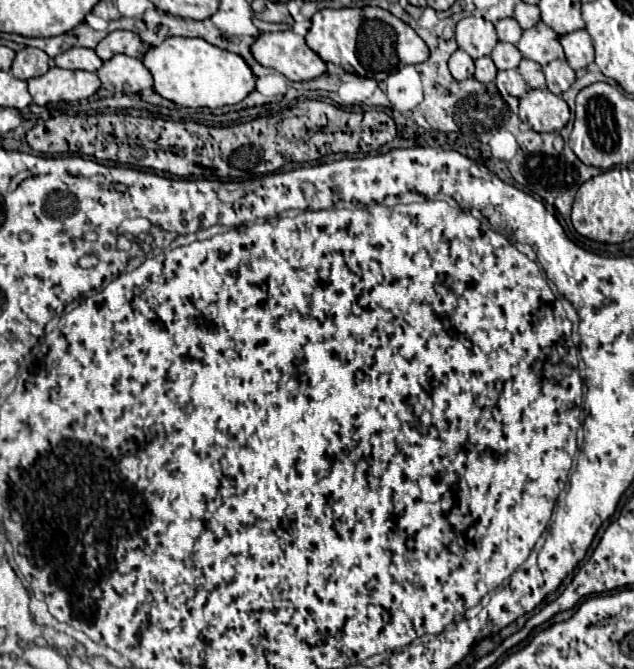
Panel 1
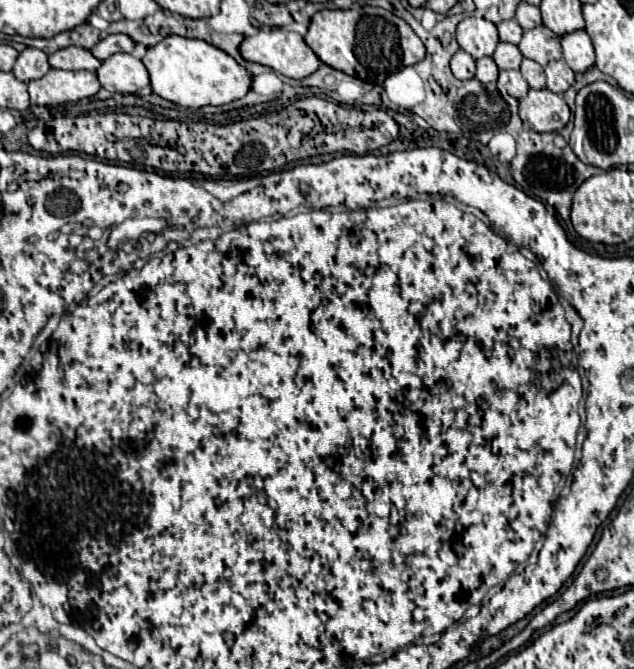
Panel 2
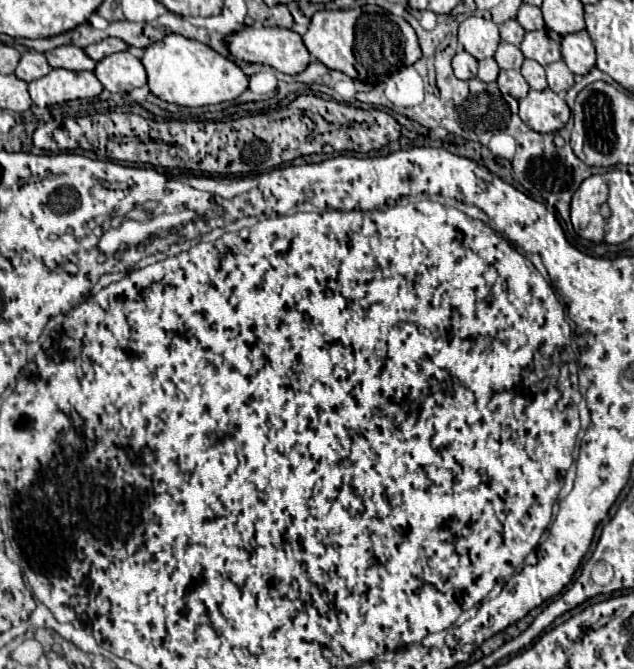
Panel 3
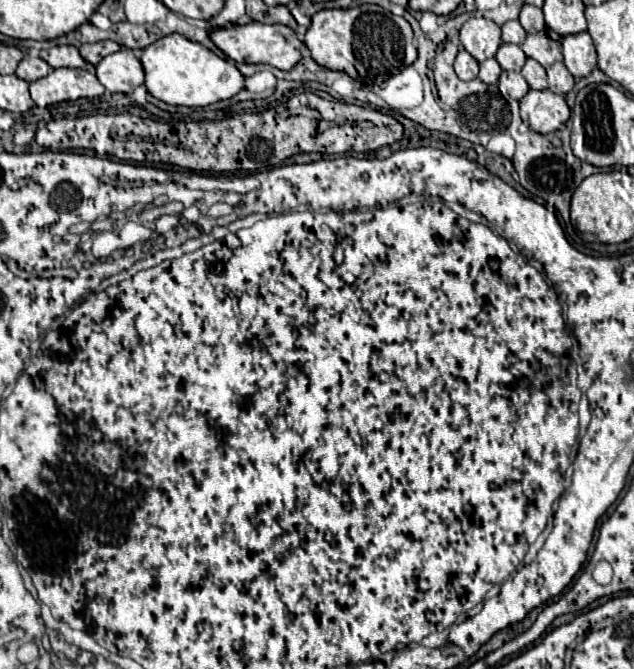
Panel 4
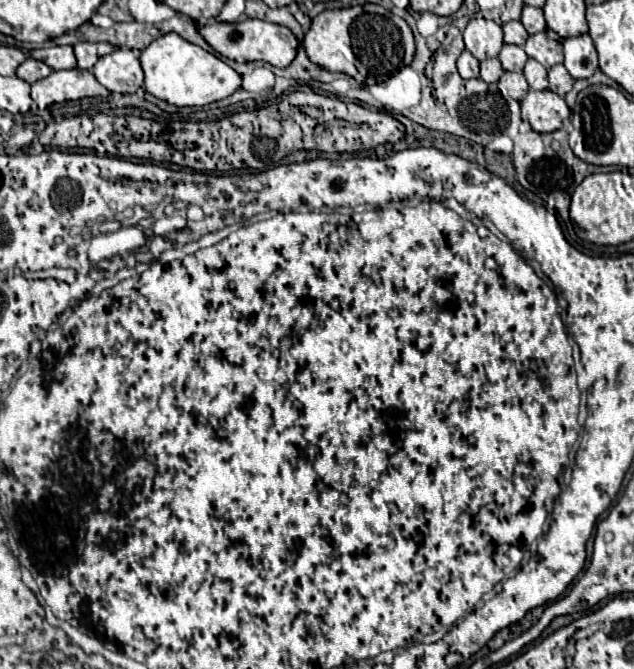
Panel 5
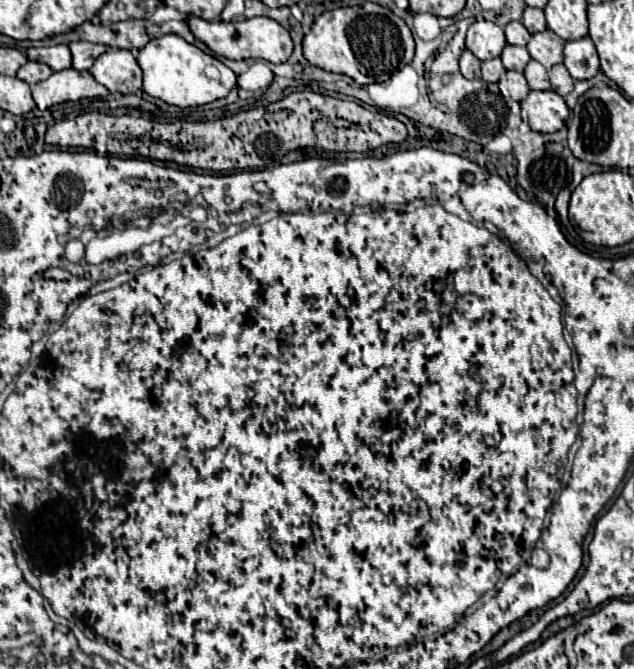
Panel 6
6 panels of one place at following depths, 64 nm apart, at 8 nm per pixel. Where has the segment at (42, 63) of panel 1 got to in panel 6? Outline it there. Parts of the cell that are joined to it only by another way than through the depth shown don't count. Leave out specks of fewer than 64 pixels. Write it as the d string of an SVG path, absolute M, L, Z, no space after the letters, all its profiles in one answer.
M26 62L18 70L18 78L28 82L28 84L36 84L40 80L46 80L50 74L52 74L52 70L46 64L40 64L40 62Z

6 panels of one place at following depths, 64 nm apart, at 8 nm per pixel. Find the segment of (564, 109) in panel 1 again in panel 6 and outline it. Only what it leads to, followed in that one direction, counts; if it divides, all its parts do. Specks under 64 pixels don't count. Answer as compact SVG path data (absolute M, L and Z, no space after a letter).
M530 90L520 106L528 116L530 128L536 132L558 132L560 128L564 128L564 122L570 114L564 98L558 96L554 90Z

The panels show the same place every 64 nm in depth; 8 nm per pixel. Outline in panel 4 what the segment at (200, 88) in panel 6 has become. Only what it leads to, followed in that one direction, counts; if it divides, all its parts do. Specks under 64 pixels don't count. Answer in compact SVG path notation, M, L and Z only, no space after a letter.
M168 34L144 48L140 58L146 72L148 92L174 106L208 106L220 100L228 100L244 88L244 76L238 68L198 42L190 42L180 34Z

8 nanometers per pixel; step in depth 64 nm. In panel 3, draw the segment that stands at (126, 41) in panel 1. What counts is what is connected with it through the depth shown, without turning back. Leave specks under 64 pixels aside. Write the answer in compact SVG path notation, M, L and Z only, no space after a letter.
M104 38L102 42L96 42L96 44L90 44L84 48L84 52L94 62L100 62L102 58L106 58L114 52L122 52L122 50L128 50L128 44L124 44L124 40L120 40L120 38Z

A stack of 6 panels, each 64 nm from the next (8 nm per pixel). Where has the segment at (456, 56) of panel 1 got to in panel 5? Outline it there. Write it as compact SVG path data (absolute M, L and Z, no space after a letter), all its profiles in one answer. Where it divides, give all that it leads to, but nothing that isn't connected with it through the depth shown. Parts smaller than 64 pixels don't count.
M464 50L458 58L458 72L462 78L478 78L480 76L478 60L468 50Z

